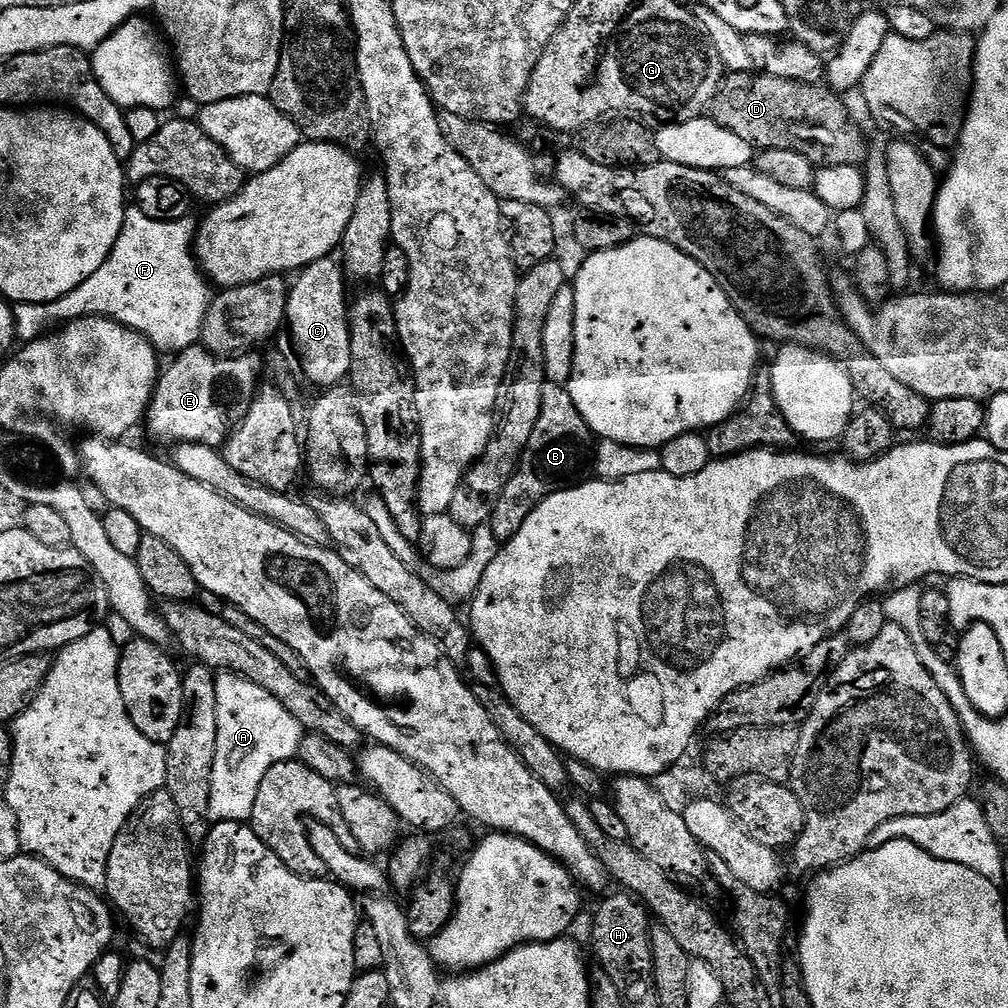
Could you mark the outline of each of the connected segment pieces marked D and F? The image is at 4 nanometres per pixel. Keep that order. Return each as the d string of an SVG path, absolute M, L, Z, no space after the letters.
M734 72L725 75L720 91L710 105L711 119L718 126L738 134L738 138L750 142L757 149L794 150L794 154L802 154L810 158L810 162L821 168L826 166L860 166L868 155L869 145L864 145L864 136L858 125L852 121L843 99L824 100L823 87L814 84L803 84L786 78L774 78L751 72Z
M135 206L129 207L124 213L124 225L118 242L114 242L114 250L82 286L49 304L16 304L13 307L17 337L31 342L41 339L48 326L59 320L71 322L84 316L105 316L107 320L117 320L141 332L157 353L179 354L197 347L204 334L204 319L210 303L210 284L194 255L197 227L197 221L192 218L154 222L154 218L146 218Z

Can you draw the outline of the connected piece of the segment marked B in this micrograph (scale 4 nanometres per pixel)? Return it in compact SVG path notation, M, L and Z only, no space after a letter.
M545 383L542 390L542 414L538 414L534 434L524 448L516 473L504 487L502 498L492 511L490 523L494 538L501 542L514 538L514 534L522 530L522 522L526 522L526 518L530 518L535 508L550 494L564 488L573 488L575 484L583 484L593 471L597 447L597 437L582 414L578 414L578 406L574 406L574 398L570 398L567 387L563 384Z

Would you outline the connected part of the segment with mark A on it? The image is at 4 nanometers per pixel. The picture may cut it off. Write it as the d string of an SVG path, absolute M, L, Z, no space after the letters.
M219 673L215 682L217 691L218 739L215 750L214 770L211 778L211 798L208 818L211 823L238 821L245 823L251 819L258 788L268 770L278 762L295 759L306 733L301 723L276 698L247 682L238 675Z

